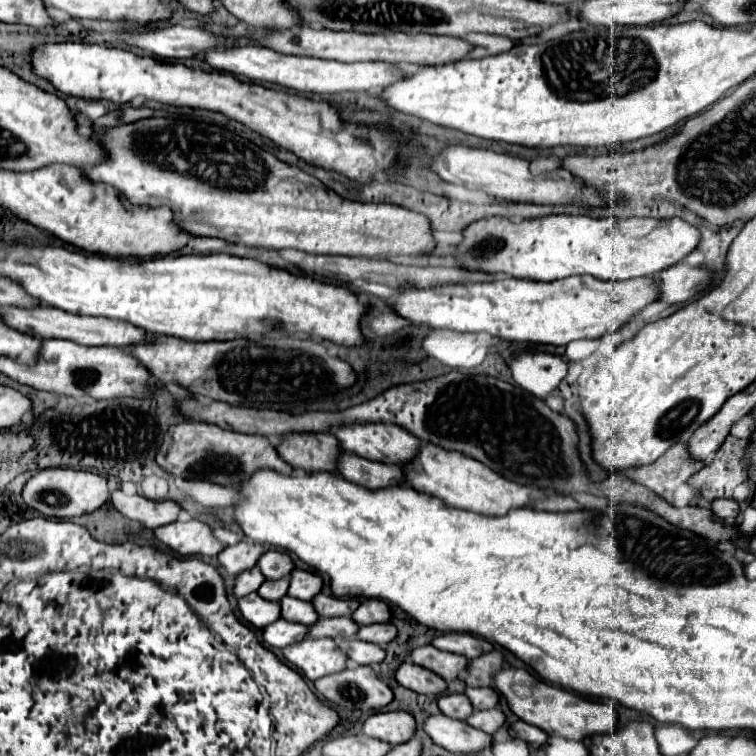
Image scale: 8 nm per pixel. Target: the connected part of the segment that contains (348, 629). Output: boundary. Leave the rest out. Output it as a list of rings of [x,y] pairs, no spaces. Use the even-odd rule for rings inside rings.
[[[322,617],[318,623],[310,627],[308,637],[310,639],[322,639],[322,637],[356,637],[358,633],[358,623],[350,617],[332,617],[326,619]]]

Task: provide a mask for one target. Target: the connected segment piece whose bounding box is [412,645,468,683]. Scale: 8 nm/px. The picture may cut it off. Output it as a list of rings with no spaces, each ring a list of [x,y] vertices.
[[[432,645],[414,649],[412,651],[412,661],[416,665],[422,665],[422,667],[434,671],[436,675],[440,675],[448,683],[454,681],[454,679],[460,679],[462,673],[466,671],[466,667],[468,667],[468,659],[466,657],[440,651],[440,649],[432,647]]]

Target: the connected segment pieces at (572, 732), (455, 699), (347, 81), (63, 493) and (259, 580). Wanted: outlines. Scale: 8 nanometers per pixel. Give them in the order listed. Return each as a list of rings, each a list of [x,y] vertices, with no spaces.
[[[500,669],[494,675],[494,687],[506,697],[510,709],[526,723],[540,727],[550,737],[562,737],[572,741],[586,741],[590,735],[616,733],[616,709],[612,705],[586,699],[556,685],[546,685],[534,679],[524,669]]]
[[[440,695],[438,707],[446,717],[454,717],[458,721],[464,721],[474,711],[474,707],[466,695]]]
[[[246,45],[238,49],[216,49],[204,55],[204,59],[218,71],[226,71],[232,75],[248,77],[250,81],[260,83],[274,83],[280,87],[288,87],[300,93],[344,93],[344,91],[380,91],[396,81],[406,79],[410,73],[382,61],[368,61],[368,63],[340,63],[316,57],[296,57],[296,55],[282,55],[274,49],[262,45]]]
[[[44,469],[26,483],[22,497],[28,507],[36,509],[44,517],[70,519],[96,511],[110,499],[110,493],[108,493],[108,479],[98,473],[76,469]]]
[[[258,567],[248,569],[246,573],[240,573],[240,575],[236,577],[234,595],[236,595],[236,597],[246,597],[248,593],[254,593],[264,581],[266,581],[266,577],[262,575],[262,571],[260,571]]]

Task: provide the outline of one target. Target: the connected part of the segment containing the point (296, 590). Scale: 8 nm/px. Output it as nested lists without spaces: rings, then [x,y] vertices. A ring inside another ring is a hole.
[[[294,569],[290,575],[290,589],[288,595],[302,599],[302,601],[312,601],[320,589],[322,589],[322,577],[318,573],[310,573],[310,571],[302,571],[302,569]]]

